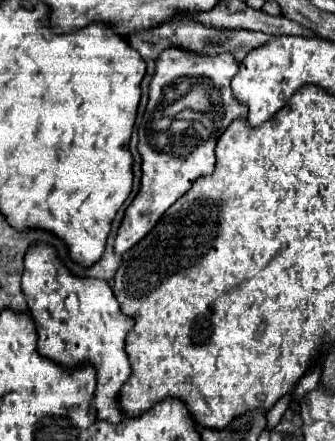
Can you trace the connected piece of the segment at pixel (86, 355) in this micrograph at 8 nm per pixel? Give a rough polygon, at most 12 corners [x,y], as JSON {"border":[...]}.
{"border":[[48,244],[22,294],[38,354],[96,368],[90,412],[118,424],[132,318],[106,280],[76,278]]}

